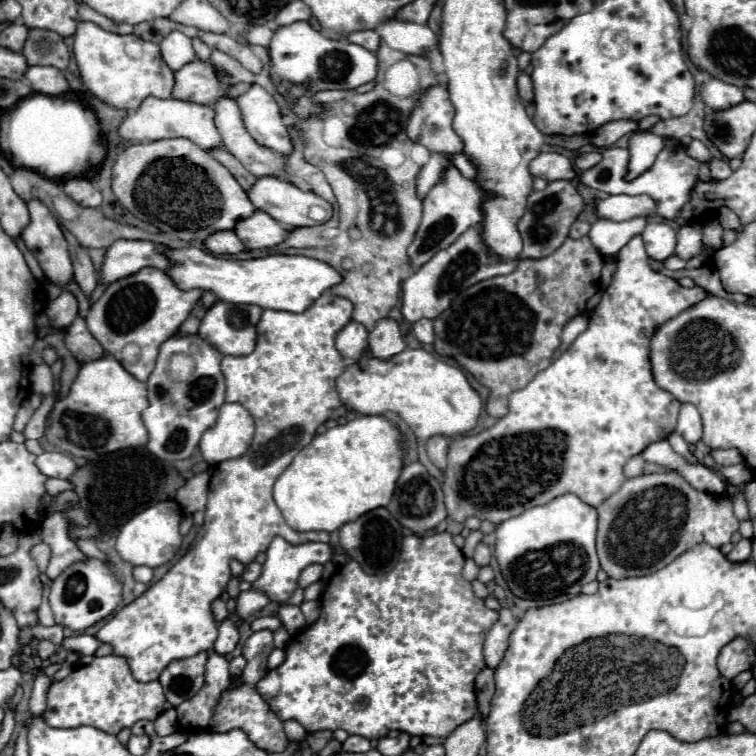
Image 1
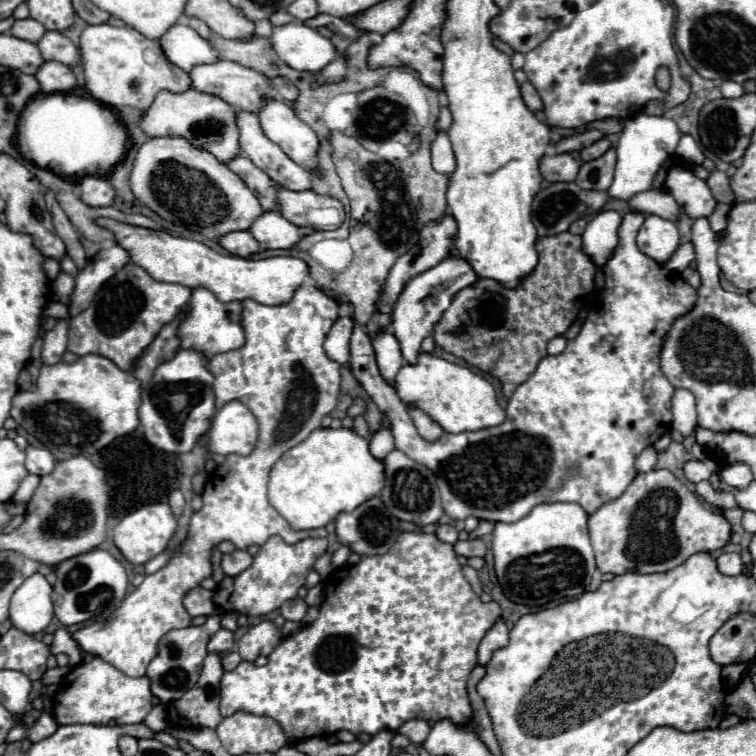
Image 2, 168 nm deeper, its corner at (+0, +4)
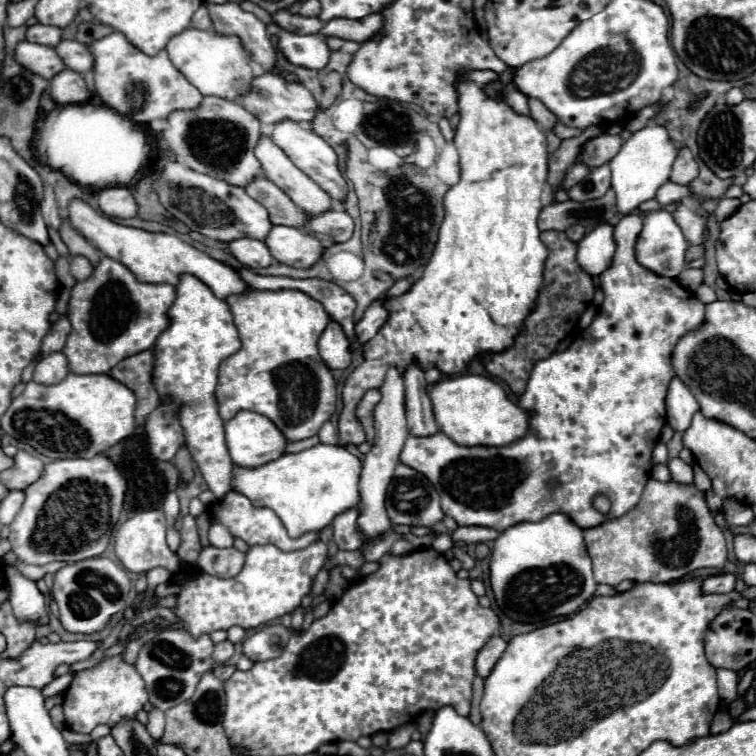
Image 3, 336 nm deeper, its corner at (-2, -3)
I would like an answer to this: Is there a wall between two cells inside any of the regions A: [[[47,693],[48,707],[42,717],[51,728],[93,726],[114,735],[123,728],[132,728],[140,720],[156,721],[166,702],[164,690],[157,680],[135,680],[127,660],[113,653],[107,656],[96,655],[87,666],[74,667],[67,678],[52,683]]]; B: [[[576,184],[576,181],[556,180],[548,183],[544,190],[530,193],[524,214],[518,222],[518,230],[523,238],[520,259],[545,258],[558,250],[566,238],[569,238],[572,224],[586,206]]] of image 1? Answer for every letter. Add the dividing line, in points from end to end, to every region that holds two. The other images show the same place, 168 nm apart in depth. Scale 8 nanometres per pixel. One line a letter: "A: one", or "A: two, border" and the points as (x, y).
A: one
B: one

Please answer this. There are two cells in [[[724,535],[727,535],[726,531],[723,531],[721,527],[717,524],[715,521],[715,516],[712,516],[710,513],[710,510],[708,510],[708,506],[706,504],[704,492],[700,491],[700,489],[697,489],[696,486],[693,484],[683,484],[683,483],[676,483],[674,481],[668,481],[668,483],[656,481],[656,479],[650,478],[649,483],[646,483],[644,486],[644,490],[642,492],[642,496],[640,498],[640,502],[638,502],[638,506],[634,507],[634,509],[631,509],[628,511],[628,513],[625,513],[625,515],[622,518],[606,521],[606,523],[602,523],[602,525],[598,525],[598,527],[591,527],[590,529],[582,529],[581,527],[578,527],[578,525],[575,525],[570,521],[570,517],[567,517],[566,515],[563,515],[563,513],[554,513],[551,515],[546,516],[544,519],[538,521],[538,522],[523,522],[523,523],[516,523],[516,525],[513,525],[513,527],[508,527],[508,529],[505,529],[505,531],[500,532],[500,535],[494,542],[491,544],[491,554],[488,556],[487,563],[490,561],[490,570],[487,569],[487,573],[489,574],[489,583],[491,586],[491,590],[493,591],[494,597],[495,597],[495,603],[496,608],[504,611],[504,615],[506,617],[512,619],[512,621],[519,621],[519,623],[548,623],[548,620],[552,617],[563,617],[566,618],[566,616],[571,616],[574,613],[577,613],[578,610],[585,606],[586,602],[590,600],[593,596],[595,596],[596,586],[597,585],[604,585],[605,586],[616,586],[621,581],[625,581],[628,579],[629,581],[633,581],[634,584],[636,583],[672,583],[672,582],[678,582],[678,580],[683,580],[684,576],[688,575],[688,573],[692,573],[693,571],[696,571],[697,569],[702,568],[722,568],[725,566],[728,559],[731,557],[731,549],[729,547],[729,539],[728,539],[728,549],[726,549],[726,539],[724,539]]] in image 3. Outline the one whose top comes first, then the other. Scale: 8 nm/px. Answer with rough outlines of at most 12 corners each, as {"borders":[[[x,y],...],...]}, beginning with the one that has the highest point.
{"borders":[[[650,478],[583,530],[598,585],[672,583],[731,557],[693,484]],[[563,513],[491,544],[496,608],[519,623],[571,616],[598,585]]]}

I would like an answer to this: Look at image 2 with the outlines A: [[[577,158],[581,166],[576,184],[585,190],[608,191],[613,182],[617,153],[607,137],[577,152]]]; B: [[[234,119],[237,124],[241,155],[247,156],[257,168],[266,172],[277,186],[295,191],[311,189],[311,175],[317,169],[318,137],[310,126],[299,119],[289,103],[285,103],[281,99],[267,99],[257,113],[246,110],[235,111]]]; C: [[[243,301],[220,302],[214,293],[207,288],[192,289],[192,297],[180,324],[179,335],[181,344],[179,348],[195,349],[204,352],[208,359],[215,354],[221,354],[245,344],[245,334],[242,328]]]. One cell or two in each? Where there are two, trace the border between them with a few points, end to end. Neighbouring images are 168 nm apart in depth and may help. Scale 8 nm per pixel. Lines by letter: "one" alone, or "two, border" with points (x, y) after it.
A: two, border (611, 147), (598, 157), (581, 163)
B: two, border (257, 113), (257, 120), (263, 133), (293, 161), (313, 172)
C: one

